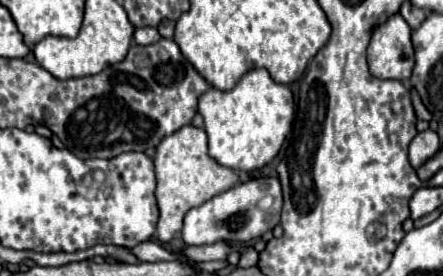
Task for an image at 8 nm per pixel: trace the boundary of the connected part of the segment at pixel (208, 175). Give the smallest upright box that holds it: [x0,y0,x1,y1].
[153,125,237,243]

